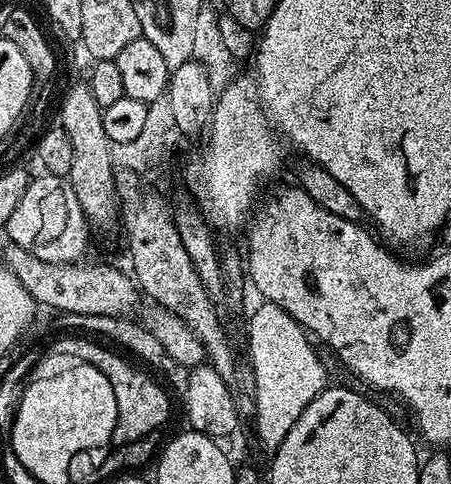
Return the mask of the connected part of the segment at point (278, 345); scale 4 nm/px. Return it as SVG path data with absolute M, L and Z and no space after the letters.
M264 303L246 321L248 356L252 359L250 371L256 392L256 432L268 450L275 450L282 438L290 434L302 410L306 410L306 406L324 391L329 383L328 372L312 346L309 333L277 304Z

